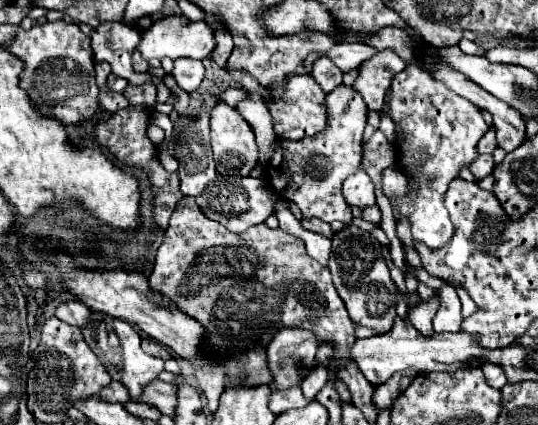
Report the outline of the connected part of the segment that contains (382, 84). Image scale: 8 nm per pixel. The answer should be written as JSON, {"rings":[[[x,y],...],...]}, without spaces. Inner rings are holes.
{"rings":[[[380,51],[372,59],[360,65],[360,75],[354,83],[356,91],[360,91],[364,103],[368,109],[380,111],[384,105],[384,93],[392,85],[392,79],[396,73],[400,73],[406,67],[394,51]]]}

